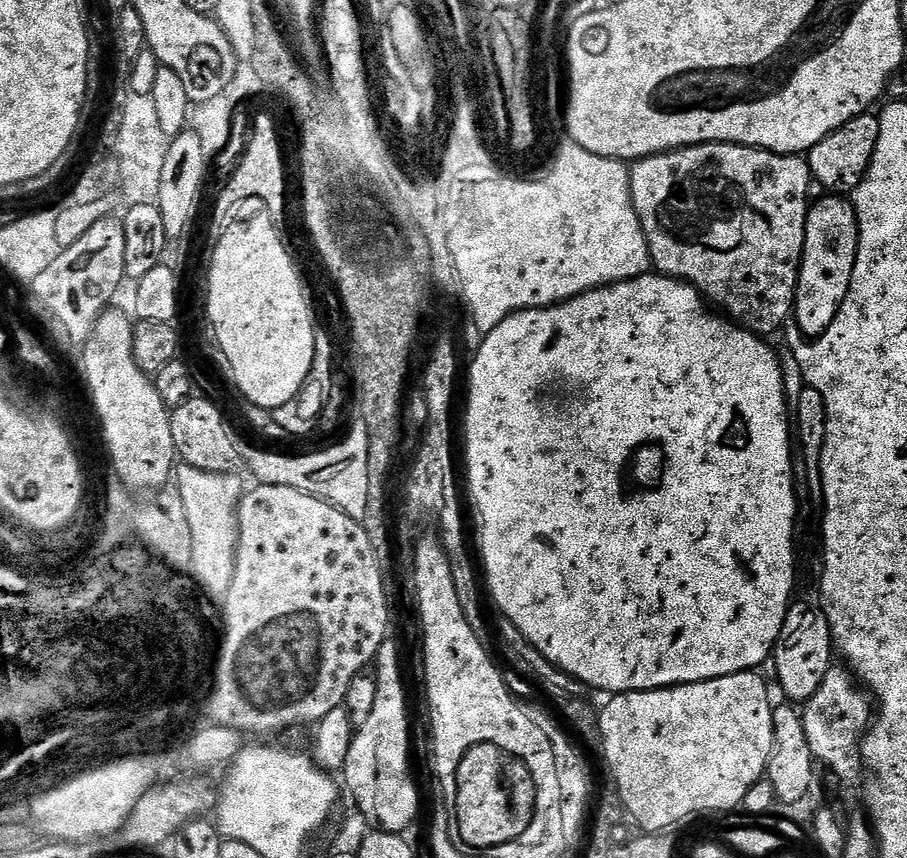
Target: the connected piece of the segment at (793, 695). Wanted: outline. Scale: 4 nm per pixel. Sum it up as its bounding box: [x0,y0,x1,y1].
[772,603,834,704]

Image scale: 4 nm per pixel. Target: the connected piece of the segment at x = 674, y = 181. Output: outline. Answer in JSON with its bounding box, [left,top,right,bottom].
[630,144,814,334]

